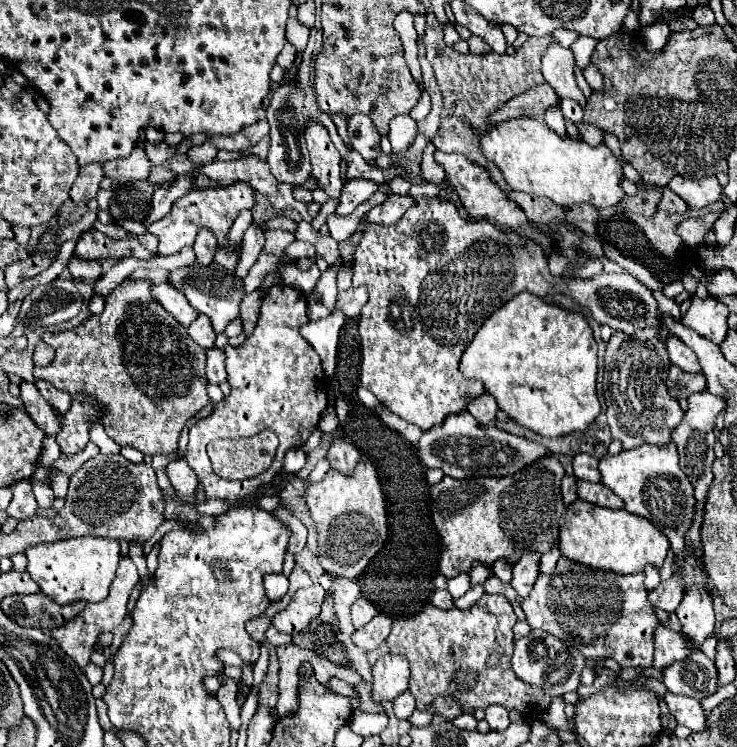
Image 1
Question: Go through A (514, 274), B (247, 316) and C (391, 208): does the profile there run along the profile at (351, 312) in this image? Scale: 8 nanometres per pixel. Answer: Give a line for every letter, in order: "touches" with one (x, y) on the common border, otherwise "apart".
A: touches (367, 294)
B: apart
C: apart

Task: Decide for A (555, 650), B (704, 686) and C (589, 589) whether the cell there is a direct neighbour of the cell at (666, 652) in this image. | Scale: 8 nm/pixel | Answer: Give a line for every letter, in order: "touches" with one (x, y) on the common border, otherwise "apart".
A: apart
B: touches (680, 660)
C: touches (653, 646)

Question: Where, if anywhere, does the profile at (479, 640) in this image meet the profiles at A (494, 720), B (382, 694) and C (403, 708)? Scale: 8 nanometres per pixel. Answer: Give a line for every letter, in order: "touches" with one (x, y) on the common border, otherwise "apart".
A: touches (498, 704)
B: touches (408, 665)
C: touches (414, 698)

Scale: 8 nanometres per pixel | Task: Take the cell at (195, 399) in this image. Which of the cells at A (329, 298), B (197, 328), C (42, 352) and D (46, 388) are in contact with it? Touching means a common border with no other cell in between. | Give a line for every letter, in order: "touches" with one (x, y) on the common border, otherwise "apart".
A: apart
B: touches (194, 340)
C: touches (53, 357)
D: touches (54, 386)

